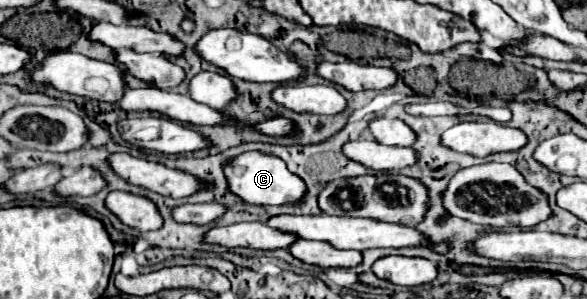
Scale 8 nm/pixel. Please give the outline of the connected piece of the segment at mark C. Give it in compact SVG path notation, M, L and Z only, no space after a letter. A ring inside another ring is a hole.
M246 151L234 157L230 163L224 165L224 177L228 183L228 191L240 197L250 205L284 205L284 203L298 203L300 197L306 193L306 185L300 177L288 171L286 163L276 155L266 155L260 151Z

